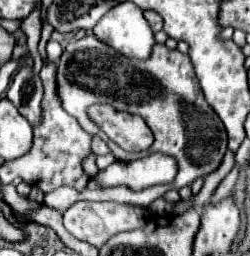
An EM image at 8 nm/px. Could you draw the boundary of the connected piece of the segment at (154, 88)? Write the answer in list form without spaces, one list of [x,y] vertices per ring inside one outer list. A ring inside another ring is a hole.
[[[88,34],[82,40],[70,40],[70,44],[64,48],[64,54],[58,62],[56,80],[58,80],[58,96],[62,100],[64,110],[72,114],[88,134],[100,136],[108,144],[116,160],[136,160],[146,154],[160,152],[160,154],[168,154],[176,158],[178,174],[172,180],[172,184],[156,184],[142,192],[132,192],[124,186],[99,189],[87,186],[78,192],[70,186],[64,186],[44,196],[44,204],[50,208],[64,212],[74,202],[80,202],[80,200],[110,200],[110,202],[126,202],[126,204],[148,208],[164,192],[172,188],[180,190],[182,186],[190,186],[196,178],[204,178],[212,174],[214,170],[218,170],[226,154],[224,124],[204,100],[204,94],[196,80],[196,72],[194,72],[190,56],[180,54],[178,50],[168,50],[164,44],[156,44],[152,56],[146,62],[138,62],[138,60],[124,58],[114,48],[100,42],[96,36]],[[112,100],[122,100],[122,110],[144,118],[144,122],[154,134],[154,144],[150,150],[140,152],[140,154],[122,150],[88,118],[86,110],[90,106],[106,104],[106,102],[110,104]]]

